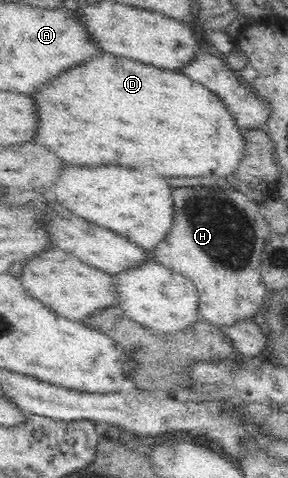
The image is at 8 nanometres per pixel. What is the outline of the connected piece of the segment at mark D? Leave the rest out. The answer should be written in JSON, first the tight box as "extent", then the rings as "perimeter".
{"extent":[32,53,246,177],"perimeter":[[[104,53],[104,55],[92,57],[90,61],[76,65],[76,67],[64,71],[60,77],[54,77],[52,81],[40,85],[32,97],[38,103],[37,117],[40,117],[36,137],[32,140],[35,143],[46,145],[64,163],[70,163],[70,165],[110,165],[110,163],[114,163],[114,165],[136,167],[136,169],[152,167],[164,177],[166,175],[168,177],[228,177],[235,173],[238,164],[242,162],[242,157],[246,155],[246,142],[244,142],[242,130],[235,122],[234,115],[226,109],[222,101],[218,97],[214,97],[214,94],[210,93],[204,85],[198,85],[196,81],[192,81],[186,75],[181,75],[172,70],[160,69],[153,65]]]}

